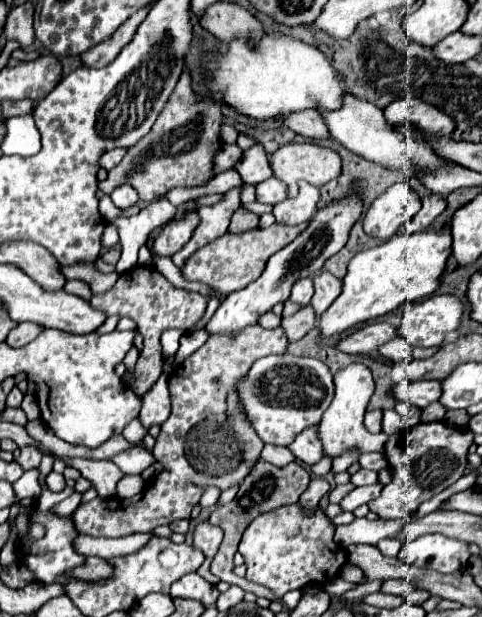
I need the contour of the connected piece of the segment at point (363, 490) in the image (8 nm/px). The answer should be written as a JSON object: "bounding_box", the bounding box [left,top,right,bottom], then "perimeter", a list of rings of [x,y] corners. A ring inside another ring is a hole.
{"bounding_box":[339,483,383,511],"perimeter":[[[375,483],[375,485],[365,485],[365,487],[355,487],[339,505],[343,511],[355,511],[359,505],[369,503],[371,499],[375,499],[381,493],[383,485]]]}

